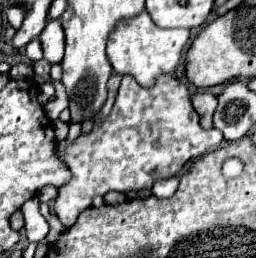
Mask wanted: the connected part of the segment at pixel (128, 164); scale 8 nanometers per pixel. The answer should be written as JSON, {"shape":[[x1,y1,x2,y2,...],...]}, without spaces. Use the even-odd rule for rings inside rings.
{"shape":[[123,75,115,105,105,123,93,127,87,135,81,133,65,153,71,181,59,189,55,213,69,229,75,225,77,217,91,207,95,195,103,197,109,191,123,195,131,191,151,191,155,181,175,177,187,161,219,149,221,145,223,135,217,129,207,131,199,125,199,115,191,105,187,87,175,77,159,77,155,87,143,89,131,75]]}

